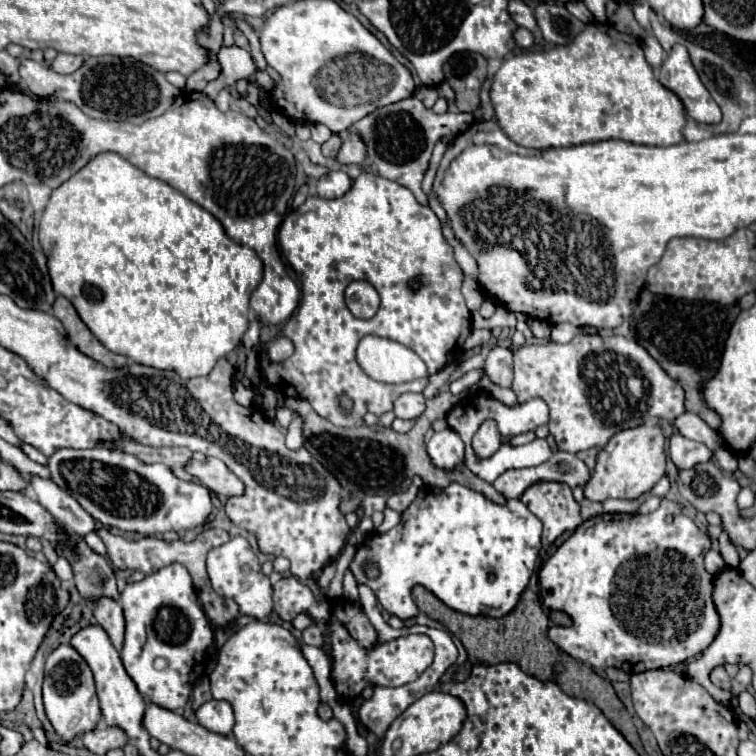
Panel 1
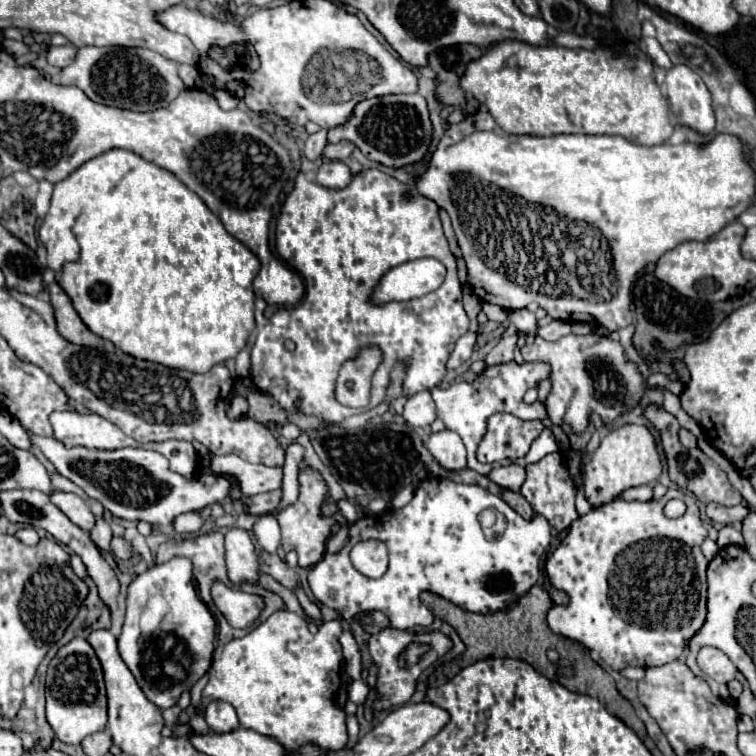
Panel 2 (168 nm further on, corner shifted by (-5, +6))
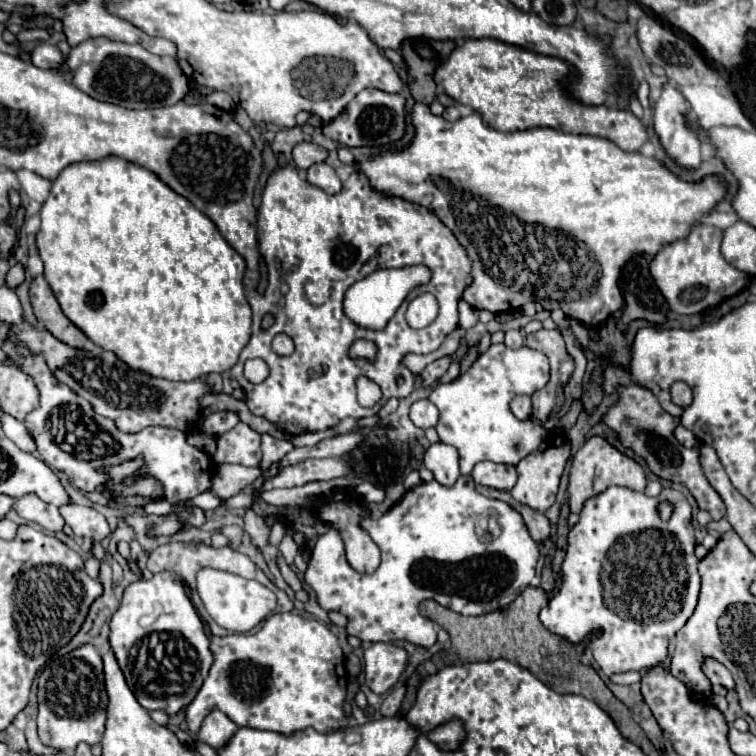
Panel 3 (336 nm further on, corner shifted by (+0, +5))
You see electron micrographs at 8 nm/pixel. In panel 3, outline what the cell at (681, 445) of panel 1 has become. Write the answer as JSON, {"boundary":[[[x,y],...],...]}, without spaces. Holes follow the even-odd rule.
{"boundary":[[[682,424],[674,430],[674,436],[676,436],[676,440],[678,440],[682,446],[686,446],[686,448],[692,448],[692,446],[696,446],[696,444],[698,444],[696,436],[694,436],[688,428],[684,428]]]}

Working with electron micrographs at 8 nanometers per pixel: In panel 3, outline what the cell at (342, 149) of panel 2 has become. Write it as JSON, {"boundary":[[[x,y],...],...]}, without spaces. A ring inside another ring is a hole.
{"boundary":[[[302,142],[294,148],[292,156],[294,156],[294,162],[300,170],[308,170],[312,164],[324,162],[328,158],[328,150],[316,146],[316,144],[310,144],[310,142]]]}

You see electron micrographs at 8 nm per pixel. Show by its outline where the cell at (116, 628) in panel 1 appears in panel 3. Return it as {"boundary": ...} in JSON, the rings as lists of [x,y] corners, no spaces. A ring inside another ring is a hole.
{"boundary":[[[20,496],[14,500],[14,510],[28,522],[40,524],[48,532],[62,532],[64,530],[64,518],[60,516],[58,508],[52,504],[42,502],[38,496]]]}

